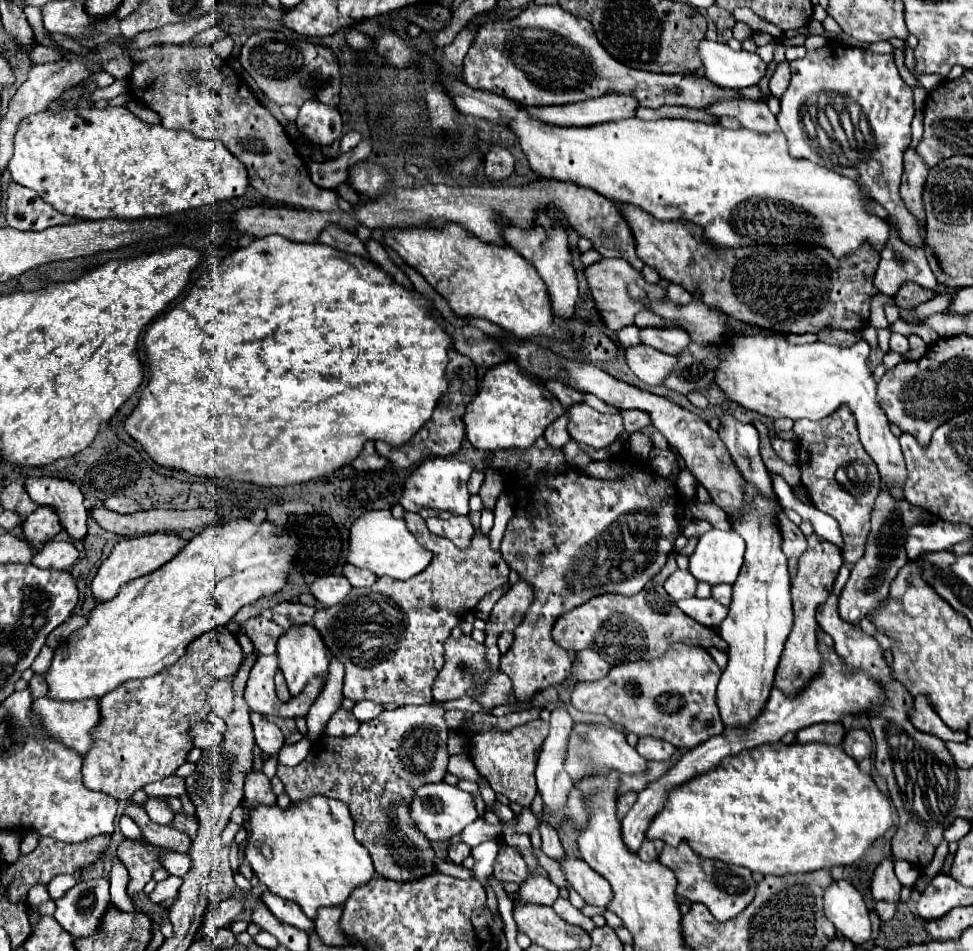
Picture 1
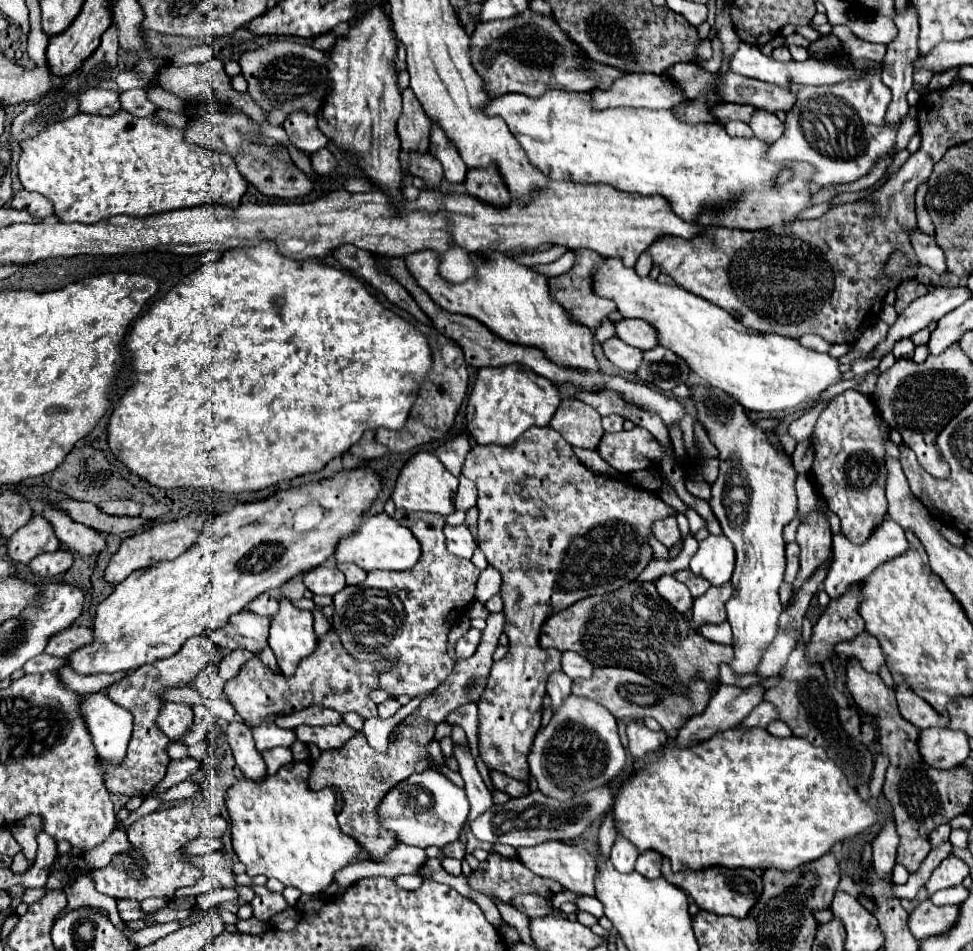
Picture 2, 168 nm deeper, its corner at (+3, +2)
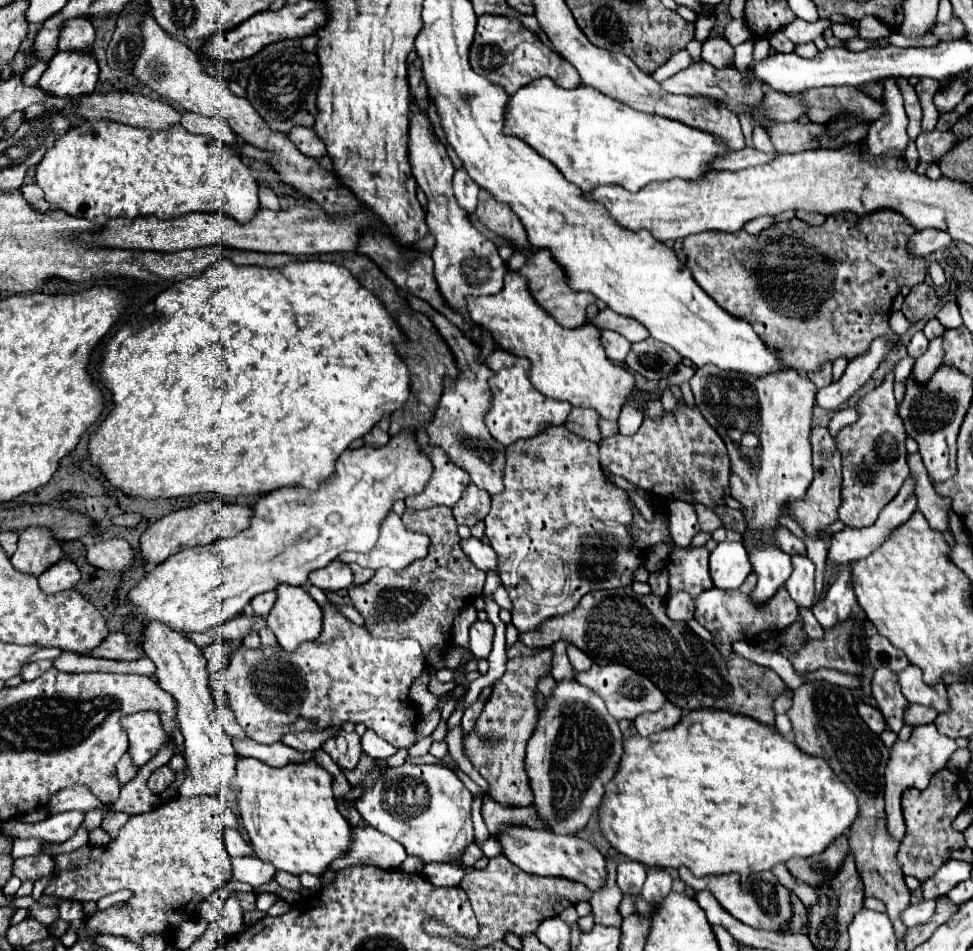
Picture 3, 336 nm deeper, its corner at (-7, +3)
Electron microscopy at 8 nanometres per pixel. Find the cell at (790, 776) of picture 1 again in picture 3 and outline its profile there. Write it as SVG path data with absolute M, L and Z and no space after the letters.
M699 709L699 711L689 711L685 717L681 717L679 723L675 723L669 729L663 729L655 735L641 737L633 735L623 743L623 757L619 763L619 769L615 771L615 777L605 785L605 795L599 805L599 829L603 837L611 843L611 847L625 855L627 859L639 861L645 867L653 869L679 869L681 865L689 867L693 875L723 875L723 873L739 873L741 877L749 877L751 873L767 871L777 863L785 863L791 857L811 857L821 853L831 841L835 841L839 835L847 833L849 825L855 821L859 807L855 795L835 777L833 769L823 763L819 757L811 757L795 747L795 743L787 741L781 737L781 733L773 731L771 727L759 723L753 717L747 715L735 715L729 711L719 711L719 709Z

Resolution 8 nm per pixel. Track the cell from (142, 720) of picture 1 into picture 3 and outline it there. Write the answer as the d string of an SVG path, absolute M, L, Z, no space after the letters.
M159 767L147 781L147 787L155 793L161 795L165 789L171 787L171 783L175 781L175 773L169 767Z

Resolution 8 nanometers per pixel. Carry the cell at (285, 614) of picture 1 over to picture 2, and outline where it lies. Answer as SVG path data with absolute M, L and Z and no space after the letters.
M265 594L265 596L259 596L257 600L253 600L249 604L251 612L257 612L259 616L267 616L267 618L273 618L277 612L279 612L279 600Z

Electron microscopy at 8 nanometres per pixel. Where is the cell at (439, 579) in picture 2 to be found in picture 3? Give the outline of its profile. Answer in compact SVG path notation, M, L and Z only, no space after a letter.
M407 509L401 519L409 531L425 533L431 539L427 557L411 563L403 571L379 569L367 583L353 585L349 597L353 607L365 617L365 627L371 635L381 639L411 637L421 643L421 649L427 655L431 647L443 647L449 643L455 615L461 607L473 603L473 599L483 593L485 573L479 571L463 553L451 509Z

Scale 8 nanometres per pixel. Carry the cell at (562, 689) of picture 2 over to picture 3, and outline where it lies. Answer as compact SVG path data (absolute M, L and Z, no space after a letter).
M557 641L551 645L551 651L553 651L553 667L551 667L551 675L555 679L565 679L565 677L575 677L573 673L573 667L567 659L567 645L569 641Z

